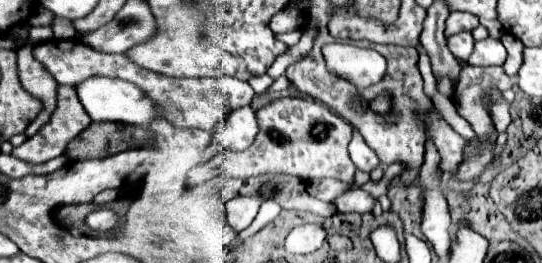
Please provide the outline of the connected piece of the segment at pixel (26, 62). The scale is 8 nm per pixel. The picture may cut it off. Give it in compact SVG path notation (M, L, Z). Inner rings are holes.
M30 44L20 46L16 52L18 52L18 75L23 88L30 94L36 94L44 102L44 110L26 128L26 136L30 138L50 120L56 108L58 84L56 80L52 80L52 74L32 56Z

